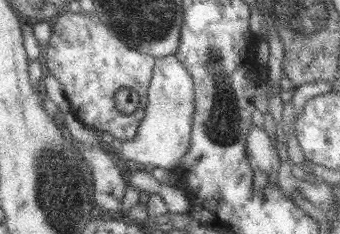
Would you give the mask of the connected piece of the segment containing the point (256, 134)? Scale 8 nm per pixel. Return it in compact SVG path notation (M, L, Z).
M251 126L251 131L247 134L246 147L251 167L255 171L265 171L269 175L281 166L274 142L264 129Z

